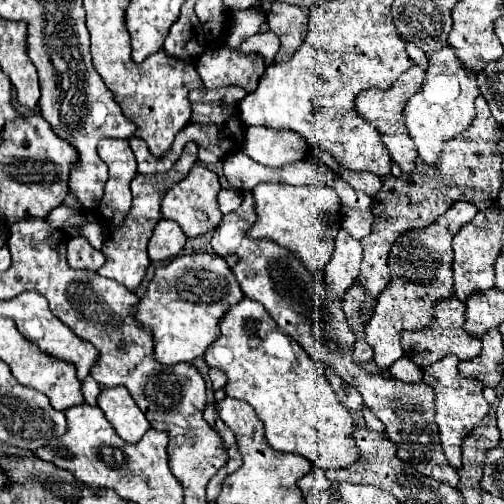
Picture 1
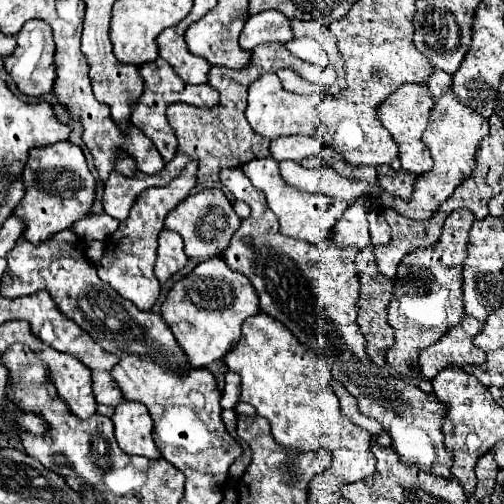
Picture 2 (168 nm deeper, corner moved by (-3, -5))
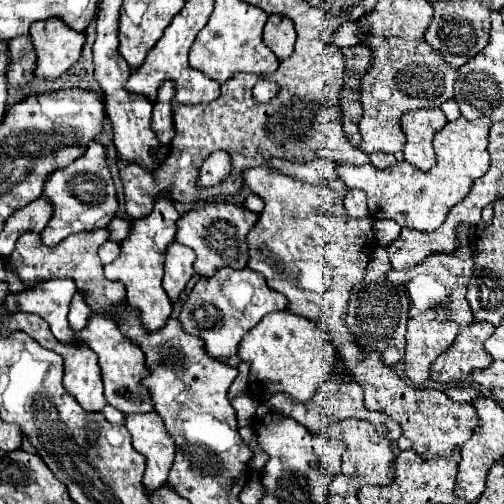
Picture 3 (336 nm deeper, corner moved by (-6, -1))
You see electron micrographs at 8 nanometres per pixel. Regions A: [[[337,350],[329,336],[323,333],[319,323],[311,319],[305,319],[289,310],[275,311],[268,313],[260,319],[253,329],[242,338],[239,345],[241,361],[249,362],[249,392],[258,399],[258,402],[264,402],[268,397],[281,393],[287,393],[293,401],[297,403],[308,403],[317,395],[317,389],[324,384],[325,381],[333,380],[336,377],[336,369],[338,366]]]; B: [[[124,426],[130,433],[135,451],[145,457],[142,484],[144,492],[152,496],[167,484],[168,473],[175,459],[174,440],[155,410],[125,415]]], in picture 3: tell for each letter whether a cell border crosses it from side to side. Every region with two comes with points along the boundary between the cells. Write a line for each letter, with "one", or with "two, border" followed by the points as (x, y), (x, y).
A: one
B: one

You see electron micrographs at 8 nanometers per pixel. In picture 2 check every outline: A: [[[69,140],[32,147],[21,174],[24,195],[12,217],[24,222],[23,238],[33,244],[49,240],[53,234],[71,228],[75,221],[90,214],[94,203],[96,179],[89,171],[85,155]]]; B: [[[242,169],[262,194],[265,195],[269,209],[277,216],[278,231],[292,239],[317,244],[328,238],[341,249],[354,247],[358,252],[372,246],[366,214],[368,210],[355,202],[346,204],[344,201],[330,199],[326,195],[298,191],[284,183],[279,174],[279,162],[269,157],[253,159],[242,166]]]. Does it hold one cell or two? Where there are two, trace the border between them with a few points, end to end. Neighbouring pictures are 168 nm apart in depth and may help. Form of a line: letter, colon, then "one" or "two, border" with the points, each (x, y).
A: one
B: two, border (349, 204), (332, 226), (331, 236)

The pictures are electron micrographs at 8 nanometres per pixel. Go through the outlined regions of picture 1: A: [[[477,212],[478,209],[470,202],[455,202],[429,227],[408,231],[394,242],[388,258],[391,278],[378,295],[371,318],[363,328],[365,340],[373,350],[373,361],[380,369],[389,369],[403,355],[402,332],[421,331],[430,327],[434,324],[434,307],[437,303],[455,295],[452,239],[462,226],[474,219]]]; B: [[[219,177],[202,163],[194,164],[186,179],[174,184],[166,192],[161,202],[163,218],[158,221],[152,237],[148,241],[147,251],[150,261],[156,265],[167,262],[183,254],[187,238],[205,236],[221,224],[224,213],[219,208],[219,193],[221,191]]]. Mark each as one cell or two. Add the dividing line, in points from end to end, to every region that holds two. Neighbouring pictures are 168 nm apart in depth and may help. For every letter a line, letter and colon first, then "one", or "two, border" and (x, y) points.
A: one
B: two, border (163, 218), (172, 220), (187, 237)

